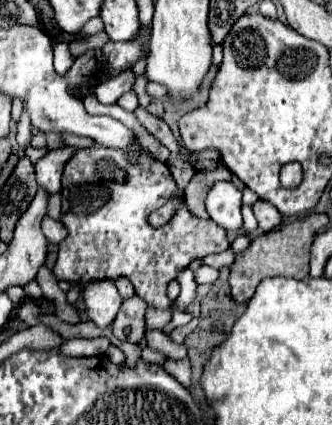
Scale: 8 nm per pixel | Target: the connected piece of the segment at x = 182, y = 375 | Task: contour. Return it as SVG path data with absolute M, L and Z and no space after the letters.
M167 359L163 363L163 369L175 377L183 387L189 387L191 383L191 369L189 369L189 359L179 359L179 361L173 361L173 359Z

